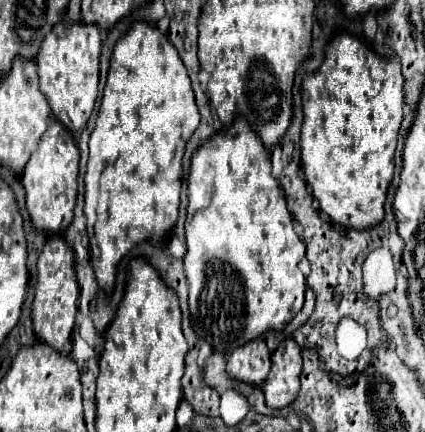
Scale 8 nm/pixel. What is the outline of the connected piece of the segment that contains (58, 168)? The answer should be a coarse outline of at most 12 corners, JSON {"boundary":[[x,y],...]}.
{"boundary":[[51,121],[21,175],[37,231],[65,233],[79,149]]}

